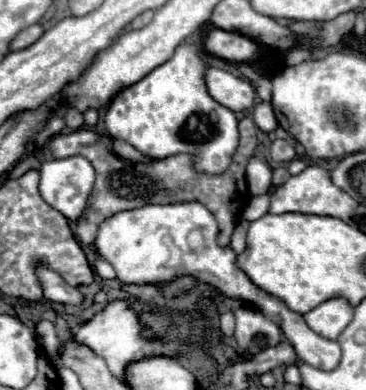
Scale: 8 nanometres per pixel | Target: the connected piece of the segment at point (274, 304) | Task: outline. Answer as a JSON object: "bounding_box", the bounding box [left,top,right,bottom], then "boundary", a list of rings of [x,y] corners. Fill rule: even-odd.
{"bounding_box":[97,202,339,370],"boundary":[[[175,202],[167,206],[151,204],[135,210],[119,212],[107,218],[99,226],[97,252],[111,262],[117,278],[125,284],[159,284],[171,282],[181,276],[193,276],[203,284],[209,284],[229,298],[237,298],[259,308],[267,318],[281,326],[287,340],[295,346],[297,356],[319,368],[335,370],[339,366],[339,344],[315,334],[301,314],[291,312],[279,298],[257,288],[249,276],[237,266],[237,254],[231,248],[217,244],[217,220],[201,202]]]}

